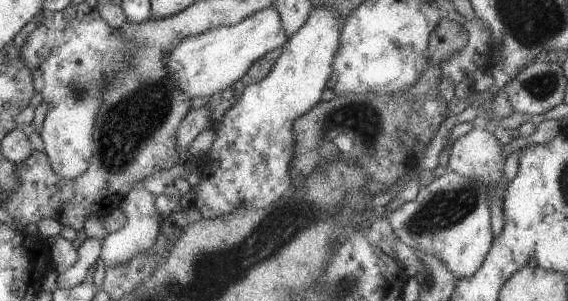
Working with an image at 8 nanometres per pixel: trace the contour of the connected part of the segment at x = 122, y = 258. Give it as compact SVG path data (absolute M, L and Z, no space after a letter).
M146 188L131 189L120 201L120 209L126 215L126 221L120 229L108 233L102 239L100 257L105 264L106 270L120 263L125 263L136 255L143 254L147 250L150 250L158 241L163 217L154 206L154 198L155 195Z

